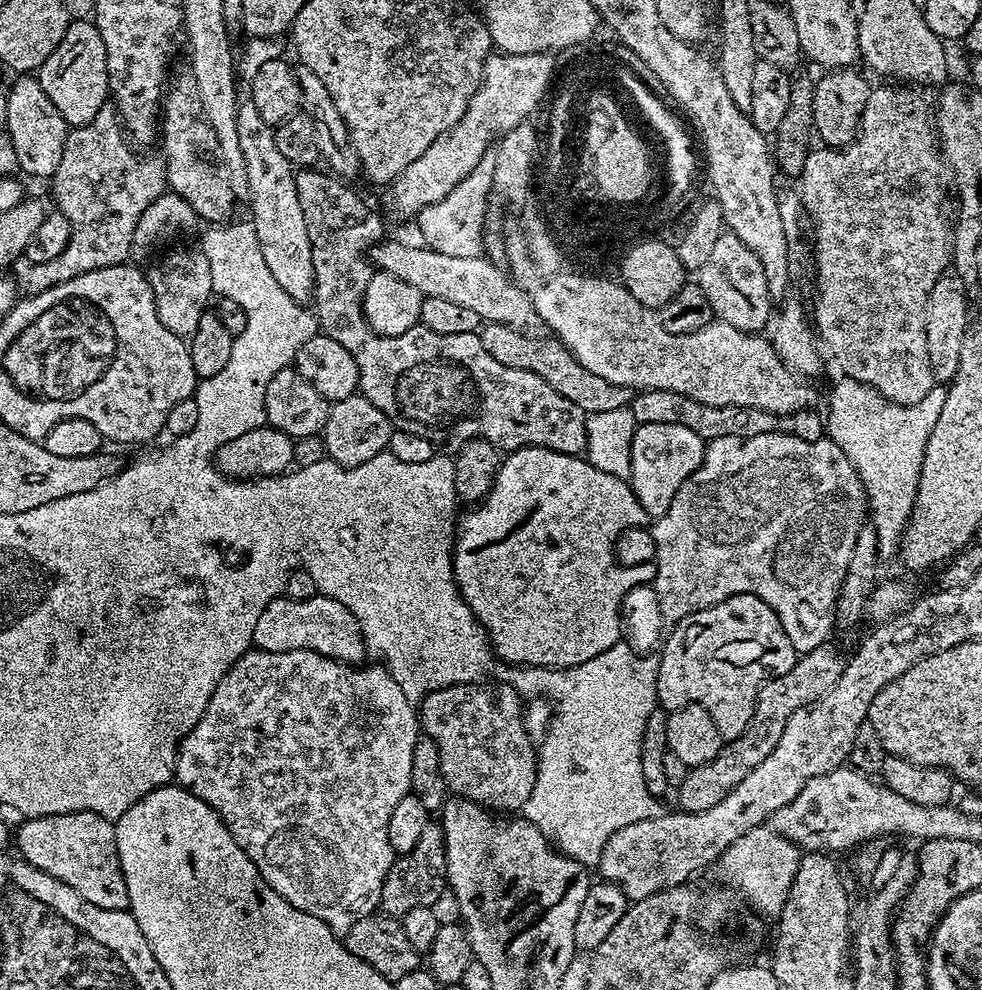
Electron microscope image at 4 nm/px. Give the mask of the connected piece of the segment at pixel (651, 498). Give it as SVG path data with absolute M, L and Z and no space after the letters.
M674 422L637 424L634 442L630 446L630 474L632 493L638 498L642 510L652 518L666 514L678 486L698 470L704 457L706 441L694 430Z

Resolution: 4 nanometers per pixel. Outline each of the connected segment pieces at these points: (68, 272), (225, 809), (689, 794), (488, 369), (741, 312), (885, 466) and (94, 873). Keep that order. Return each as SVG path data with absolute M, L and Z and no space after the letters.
M112 106L98 110L90 122L75 125L69 131L62 150L62 162L58 162L58 170L51 176L50 184L56 187L55 207L70 222L70 242L66 242L66 250L51 262L27 265L24 284L22 280L25 293L45 292L62 282L70 282L70 278L123 264L131 257L128 255L133 255L132 239L138 218L142 218L142 210L146 210L146 206L166 190L166 176L163 163L157 157L155 160L152 156L135 156L131 147L133 145L122 135L122 125Z
M248 650L244 653L242 658L238 658L238 662L234 662L230 666L230 670L227 674L220 679L218 686L214 690L214 694L210 698L210 702L206 706L206 710L202 714L202 718L196 723L194 730L190 730L190 734L186 734L182 737L176 750L175 783L179 784L180 787L187 790L190 794L202 798L202 802L206 802L217 814L219 814L220 820L226 826L226 830L230 830L234 842L238 842L238 846L242 846L242 850L246 850L250 862L254 862L254 866L258 866L262 878L275 892L282 894L282 898L286 898L286 902L290 902L298 910L302 910L306 914L314 914L314 918L322 918L322 922L326 922L326 926L330 926L330 930L337 934L348 932L350 926L354 926L354 922L358 922L362 918L373 915L380 907L382 886L384 881L386 881L386 874L389 873L394 859L394 853L390 846L390 814L394 811L394 806L398 806L398 802L401 798L412 792L410 762L414 762L414 742L416 741L416 737L421 735L422 732L417 709L408 701L406 694L402 694L402 688L398 686L398 682L394 682L394 678L389 674L387 668L376 662L372 662L369 668L358 667L362 666L353 666L348 662L331 660L330 657L318 654L314 650L286 650L285 652Z
M832 646L815 648L803 653L797 659L796 665L786 674L774 676L760 687L760 693L754 706L754 714L746 726L746 730L738 738L727 741L720 753L710 762L706 762L697 768L689 768L686 778L678 786L680 792L679 807L686 812L701 812L710 810L710 806L718 806L746 774L770 754L778 746L778 738L782 738L782 730L786 730L786 724L798 711L808 707L816 700L821 700L824 695L838 682L842 658L832 649Z
M316 168L299 169L295 176L299 205L302 206L303 218L306 220L307 234L310 237L312 250L316 322L319 331L323 335L332 336L334 342L342 342L342 346L346 346L346 350L350 350L350 354L355 356L358 362L358 378L360 379L359 395L365 396L370 402L374 402L374 406L378 406L378 410L382 410L382 414L386 414L386 418L392 424L393 429L401 432L409 432L410 434L418 434L418 438L426 438L426 442L430 442L440 450L447 449L444 448L447 444L452 447L452 450L456 450L459 449L460 445L467 442L467 440L485 440L505 453L517 452L519 448L549 448L555 452L570 454L571 456L581 455L586 448L584 438L586 432L586 414L584 411L578 406L574 406L574 402L570 402L570 398L558 394L558 390L554 390L554 386L550 386L542 378L538 378L538 374L534 374L530 370L518 370L514 366L502 366L502 362L498 362L498 358L494 358L494 354L490 354L490 350L486 350L486 346L482 346L480 337L476 332L467 332L466 334L434 334L434 330L423 326L411 328L410 330L406 330L406 334L398 334L397 336L380 336L373 331L370 325L368 325L368 320L364 317L364 292L368 285L368 280L374 271L365 253L383 237L382 222L368 208L363 198L354 189L346 185L349 183L329 173L326 173L326 175L318 171L320 170Z
M731 230L723 231L718 241L714 242L714 247L697 273L696 280L706 294L717 319L726 321L728 325L743 332L759 333L767 327L772 316L772 297L766 284L765 271L758 261L758 256Z
M840 378L832 388L832 402L826 411L826 436L850 458L864 483L881 557L895 557L904 539L904 529L916 504L926 442L934 430L934 422L938 422L938 414L942 414L947 393L947 387L933 386L922 402L897 404L879 388L861 380Z
M71 812L57 816L34 816L23 821L14 848L28 864L58 878L86 902L102 910L125 911L128 891L120 865L116 826L93 812Z

